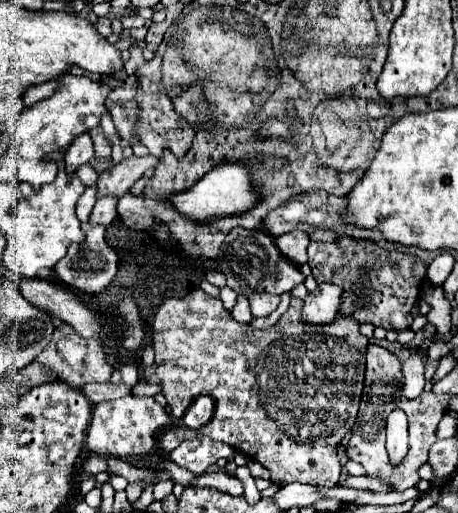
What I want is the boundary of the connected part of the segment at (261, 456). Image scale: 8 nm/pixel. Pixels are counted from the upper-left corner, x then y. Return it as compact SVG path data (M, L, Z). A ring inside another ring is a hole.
M193 289L185 297L169 297L159 307L151 325L151 341L155 349L155 371L173 425L157 437L159 447L167 449L165 453L173 451L185 439L207 435L265 465L271 481L277 485L293 481L323 487L339 485L341 465L337 445L357 417L369 339L359 333L359 323L351 315L337 315L326 325L311 325L301 319L301 309L303 301L291 299L289 309L273 327L255 329L251 323L235 321L219 297L211 297L201 289ZM197 395L209 395L215 401L215 411L205 427L187 429L181 425L181 419Z

